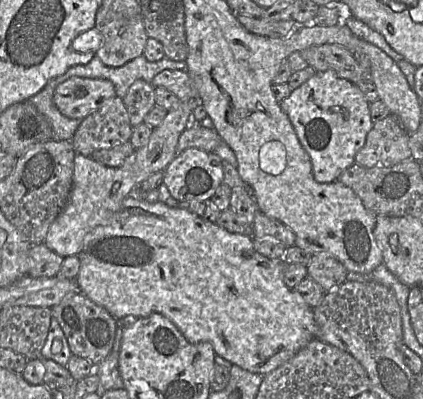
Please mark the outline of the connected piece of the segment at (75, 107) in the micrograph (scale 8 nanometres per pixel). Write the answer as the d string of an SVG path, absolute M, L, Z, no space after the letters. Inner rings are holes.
M74 76L56 87L53 103L62 115L82 120L98 109L103 101L114 97L116 92L111 81Z

